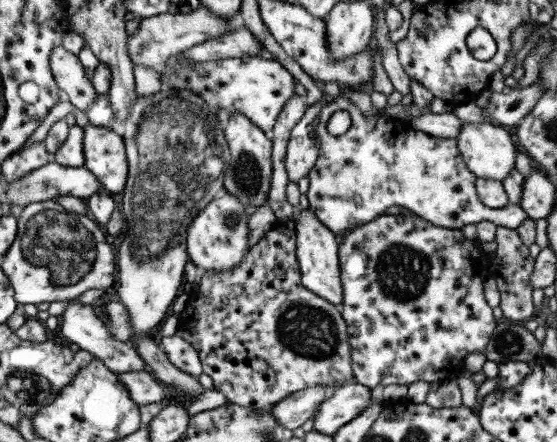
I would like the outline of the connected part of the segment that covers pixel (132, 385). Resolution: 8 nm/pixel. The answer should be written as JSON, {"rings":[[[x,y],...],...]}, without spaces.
{"rings":[[[145,371],[116,373],[120,383],[126,388],[128,397],[137,405],[166,403],[166,388]]]}

